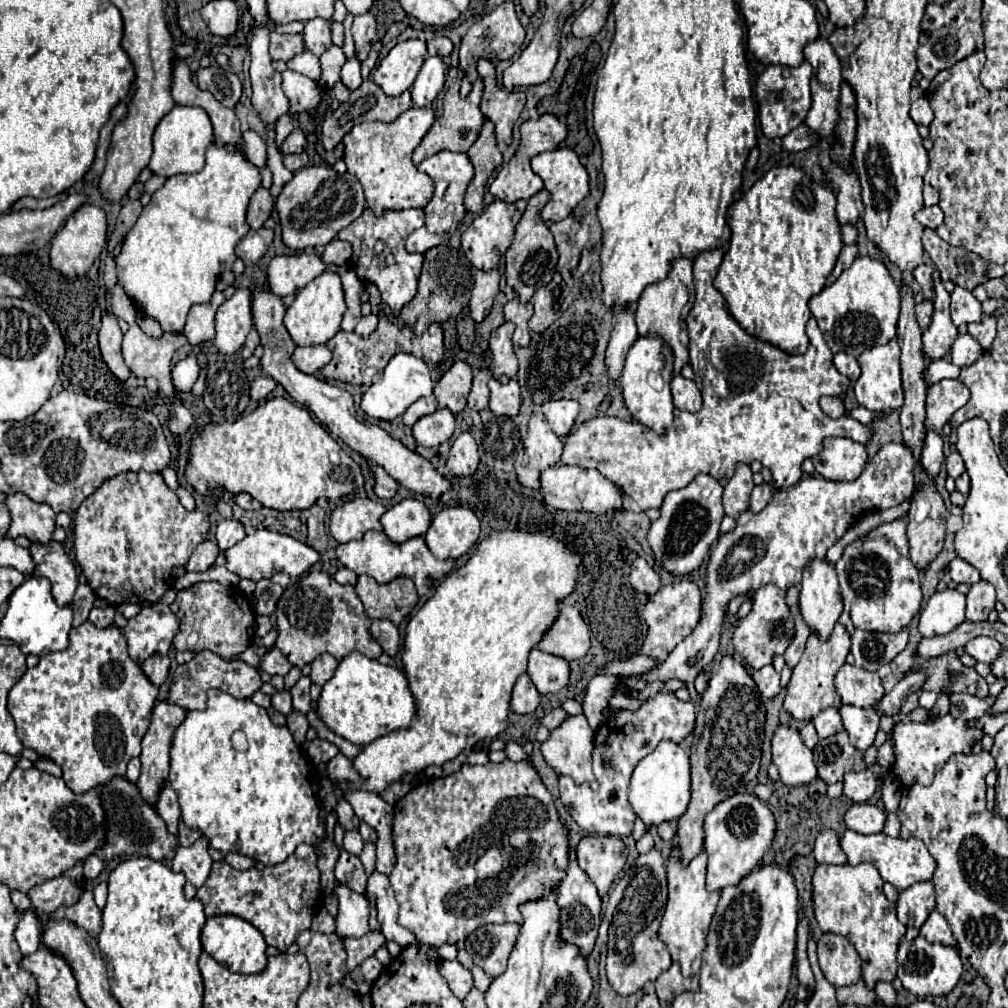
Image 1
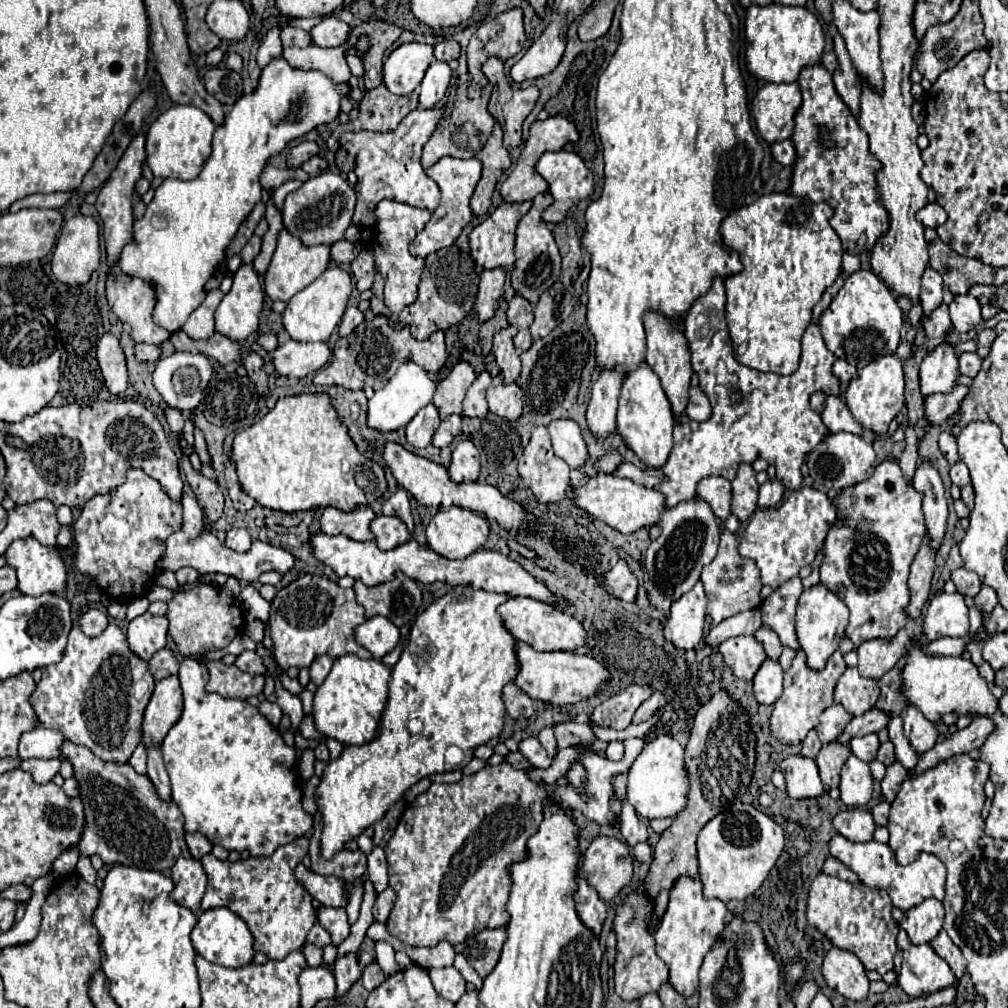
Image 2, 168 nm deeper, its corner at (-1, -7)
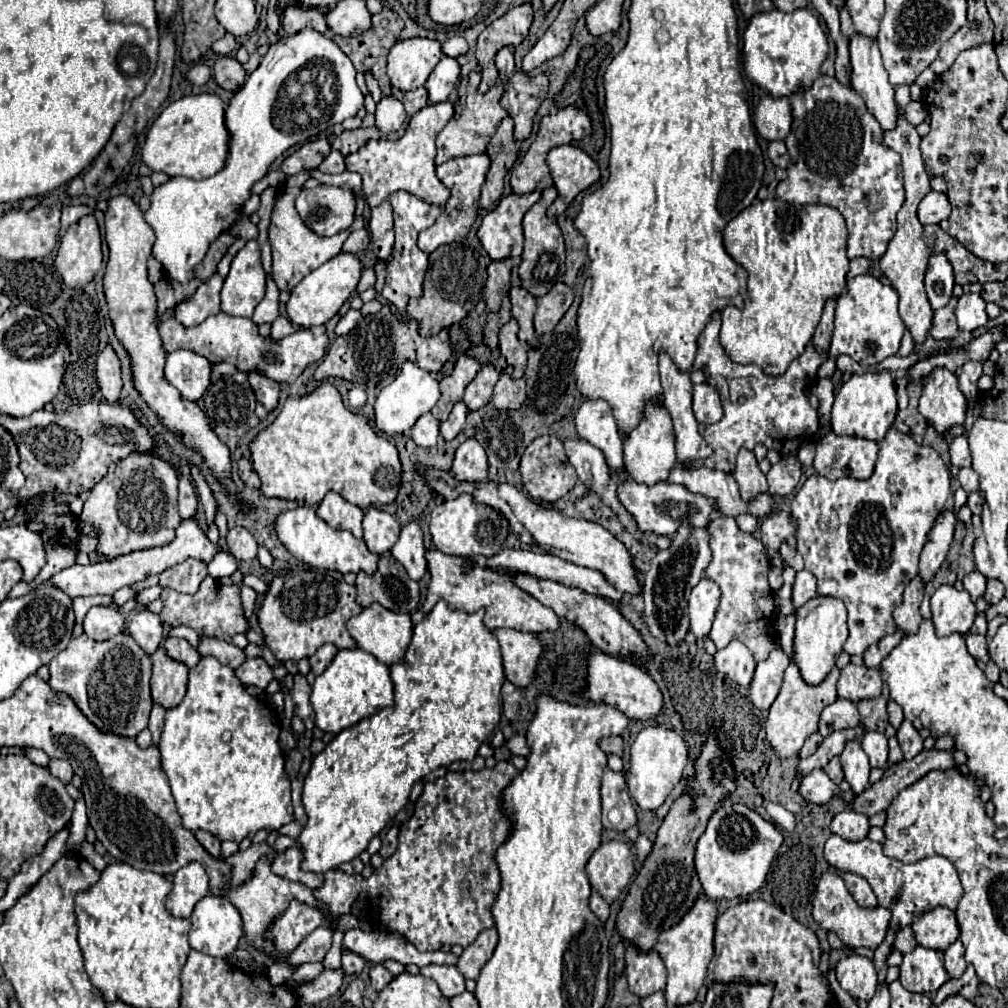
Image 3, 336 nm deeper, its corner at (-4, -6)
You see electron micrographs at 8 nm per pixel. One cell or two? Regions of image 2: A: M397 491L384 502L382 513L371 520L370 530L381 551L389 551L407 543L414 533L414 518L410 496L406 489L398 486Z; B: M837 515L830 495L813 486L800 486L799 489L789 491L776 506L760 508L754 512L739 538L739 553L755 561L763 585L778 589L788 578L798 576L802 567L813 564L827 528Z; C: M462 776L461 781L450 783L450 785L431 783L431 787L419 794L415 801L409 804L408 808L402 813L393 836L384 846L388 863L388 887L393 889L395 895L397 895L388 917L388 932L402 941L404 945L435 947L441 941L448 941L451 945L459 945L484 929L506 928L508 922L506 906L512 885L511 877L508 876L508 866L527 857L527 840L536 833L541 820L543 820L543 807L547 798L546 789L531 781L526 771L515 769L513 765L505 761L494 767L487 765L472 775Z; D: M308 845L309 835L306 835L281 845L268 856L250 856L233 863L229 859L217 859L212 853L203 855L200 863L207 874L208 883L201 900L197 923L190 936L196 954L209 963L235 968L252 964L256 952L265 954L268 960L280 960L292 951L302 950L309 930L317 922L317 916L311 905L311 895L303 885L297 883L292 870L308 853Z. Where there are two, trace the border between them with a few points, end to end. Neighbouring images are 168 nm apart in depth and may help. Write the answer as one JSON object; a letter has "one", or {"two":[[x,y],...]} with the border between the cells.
{"A":{"two":[[381,514],[396,516],[406,527],[410,535]]},"B":"one","C":"one","D":{"two":[[200,911],[213,906],[226,906],[229,908],[245,923],[256,951]]}}

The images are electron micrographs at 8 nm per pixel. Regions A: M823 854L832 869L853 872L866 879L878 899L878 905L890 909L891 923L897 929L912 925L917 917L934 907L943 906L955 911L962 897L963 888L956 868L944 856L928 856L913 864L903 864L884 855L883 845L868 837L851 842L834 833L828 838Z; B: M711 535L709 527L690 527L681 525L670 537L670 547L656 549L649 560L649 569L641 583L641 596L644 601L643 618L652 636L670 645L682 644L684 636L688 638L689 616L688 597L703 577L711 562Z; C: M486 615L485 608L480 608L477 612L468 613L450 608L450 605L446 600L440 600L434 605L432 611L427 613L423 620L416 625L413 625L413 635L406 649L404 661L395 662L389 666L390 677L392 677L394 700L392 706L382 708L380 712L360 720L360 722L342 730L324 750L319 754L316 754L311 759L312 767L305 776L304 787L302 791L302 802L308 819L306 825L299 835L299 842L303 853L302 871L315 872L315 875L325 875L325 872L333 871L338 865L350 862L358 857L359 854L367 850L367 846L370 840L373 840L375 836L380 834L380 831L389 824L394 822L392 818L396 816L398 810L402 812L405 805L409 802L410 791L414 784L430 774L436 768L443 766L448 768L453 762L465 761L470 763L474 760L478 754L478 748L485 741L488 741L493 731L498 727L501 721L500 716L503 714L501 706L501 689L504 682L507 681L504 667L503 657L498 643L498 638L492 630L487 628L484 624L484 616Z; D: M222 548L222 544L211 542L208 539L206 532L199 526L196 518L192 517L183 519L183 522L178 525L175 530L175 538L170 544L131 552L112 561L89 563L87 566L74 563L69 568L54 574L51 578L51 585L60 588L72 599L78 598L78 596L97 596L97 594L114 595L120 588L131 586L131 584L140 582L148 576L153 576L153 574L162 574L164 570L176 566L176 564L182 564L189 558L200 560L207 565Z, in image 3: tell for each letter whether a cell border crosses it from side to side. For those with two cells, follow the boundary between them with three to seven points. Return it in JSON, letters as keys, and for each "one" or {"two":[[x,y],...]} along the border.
{"A":"one","B":"one","C":"one","D":"one"}

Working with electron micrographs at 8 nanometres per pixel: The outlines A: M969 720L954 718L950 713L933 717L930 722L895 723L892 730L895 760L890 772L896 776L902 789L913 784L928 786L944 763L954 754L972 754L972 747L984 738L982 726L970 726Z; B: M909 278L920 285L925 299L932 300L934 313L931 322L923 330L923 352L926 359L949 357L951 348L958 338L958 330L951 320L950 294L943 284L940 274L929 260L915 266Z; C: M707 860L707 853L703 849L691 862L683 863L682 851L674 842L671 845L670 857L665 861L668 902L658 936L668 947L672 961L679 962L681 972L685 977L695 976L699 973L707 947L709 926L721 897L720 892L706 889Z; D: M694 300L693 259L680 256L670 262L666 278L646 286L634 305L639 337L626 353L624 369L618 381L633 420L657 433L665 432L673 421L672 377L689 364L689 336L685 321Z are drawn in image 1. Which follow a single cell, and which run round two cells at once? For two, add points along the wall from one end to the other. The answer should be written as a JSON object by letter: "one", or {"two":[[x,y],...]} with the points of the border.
{"A":"one","B":{"two":[[935,269],[930,274],[933,289],[932,300]]},"C":"one","D":{"two":[[639,336],[656,334],[671,349],[673,354],[672,373],[674,375]]}}

